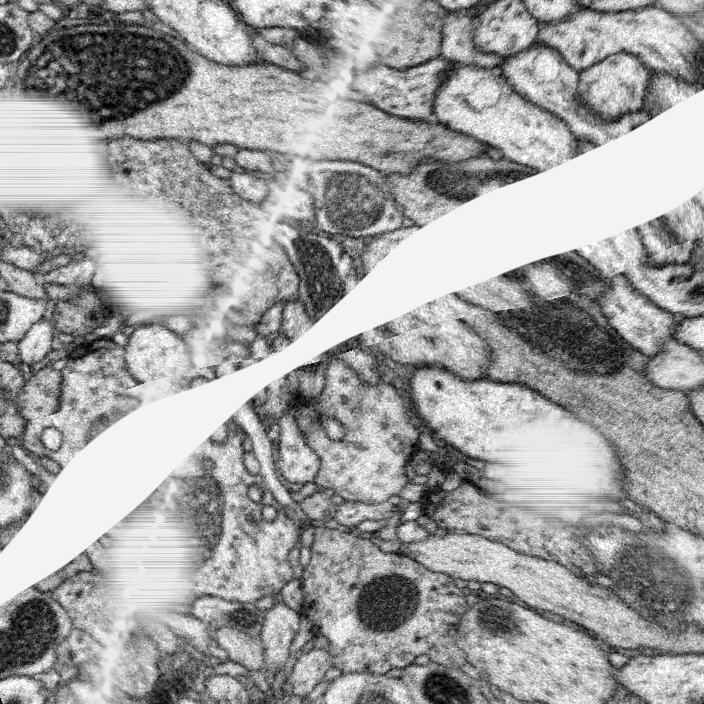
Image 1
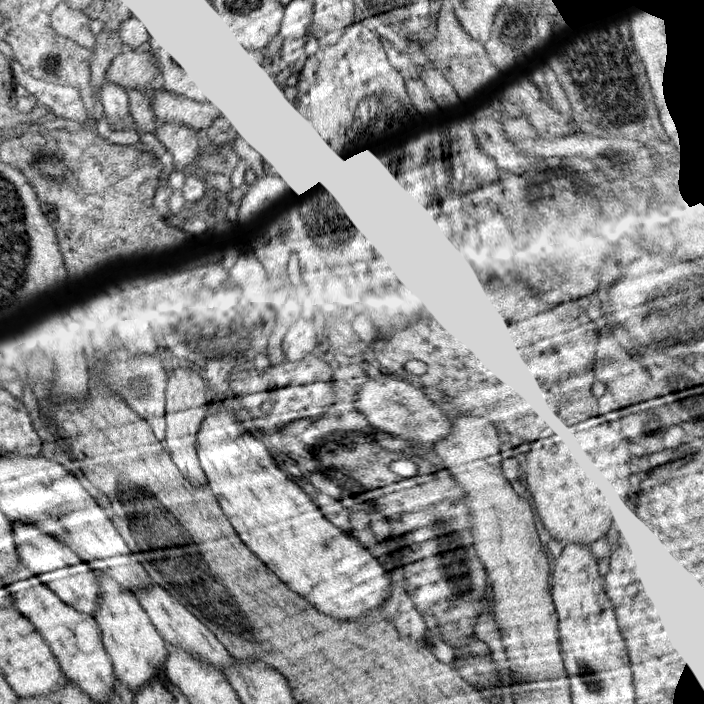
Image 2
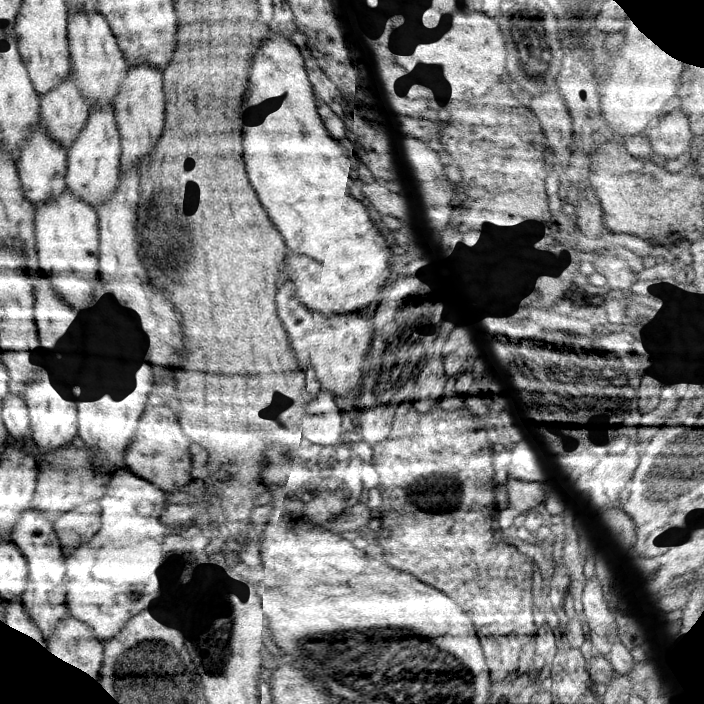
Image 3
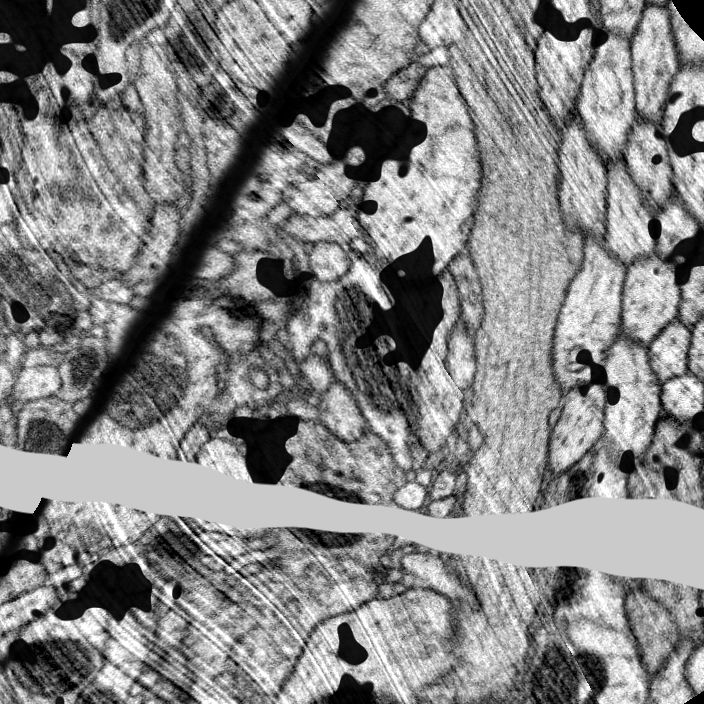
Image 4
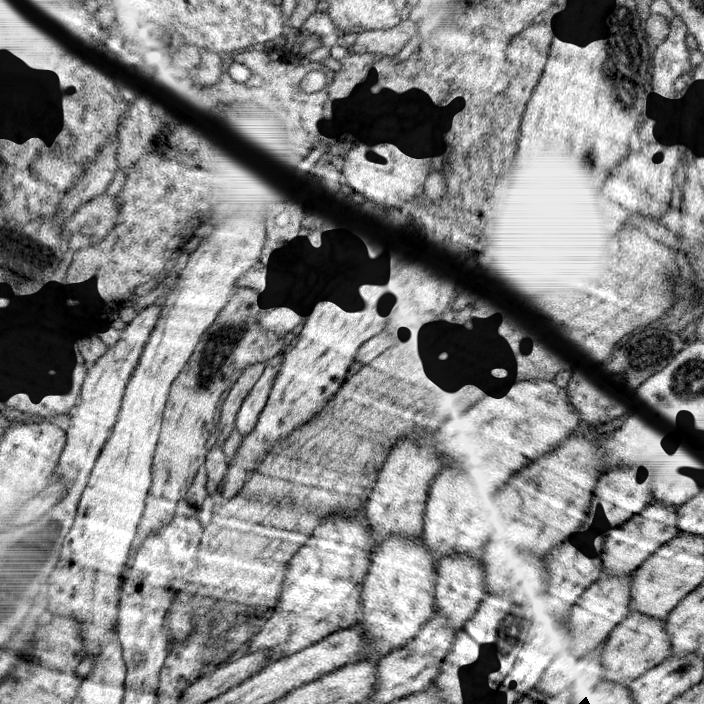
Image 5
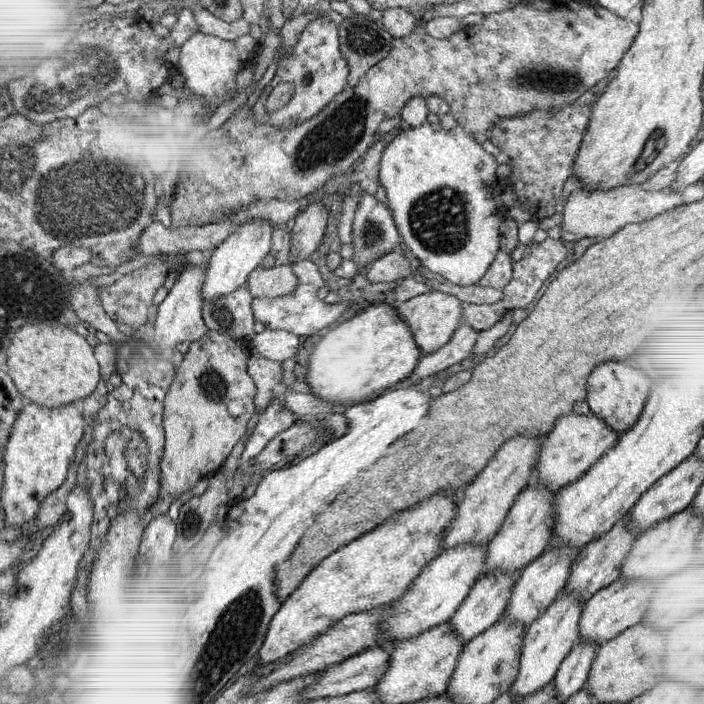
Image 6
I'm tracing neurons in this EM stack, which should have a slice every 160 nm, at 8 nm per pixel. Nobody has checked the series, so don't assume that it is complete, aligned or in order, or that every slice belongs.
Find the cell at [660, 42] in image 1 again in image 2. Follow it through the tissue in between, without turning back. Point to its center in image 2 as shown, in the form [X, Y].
[76, 640]

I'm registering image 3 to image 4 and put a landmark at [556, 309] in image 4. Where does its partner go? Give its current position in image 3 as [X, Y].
[191, 314]

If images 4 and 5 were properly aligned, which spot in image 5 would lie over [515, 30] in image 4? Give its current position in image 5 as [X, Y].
[238, 584]

